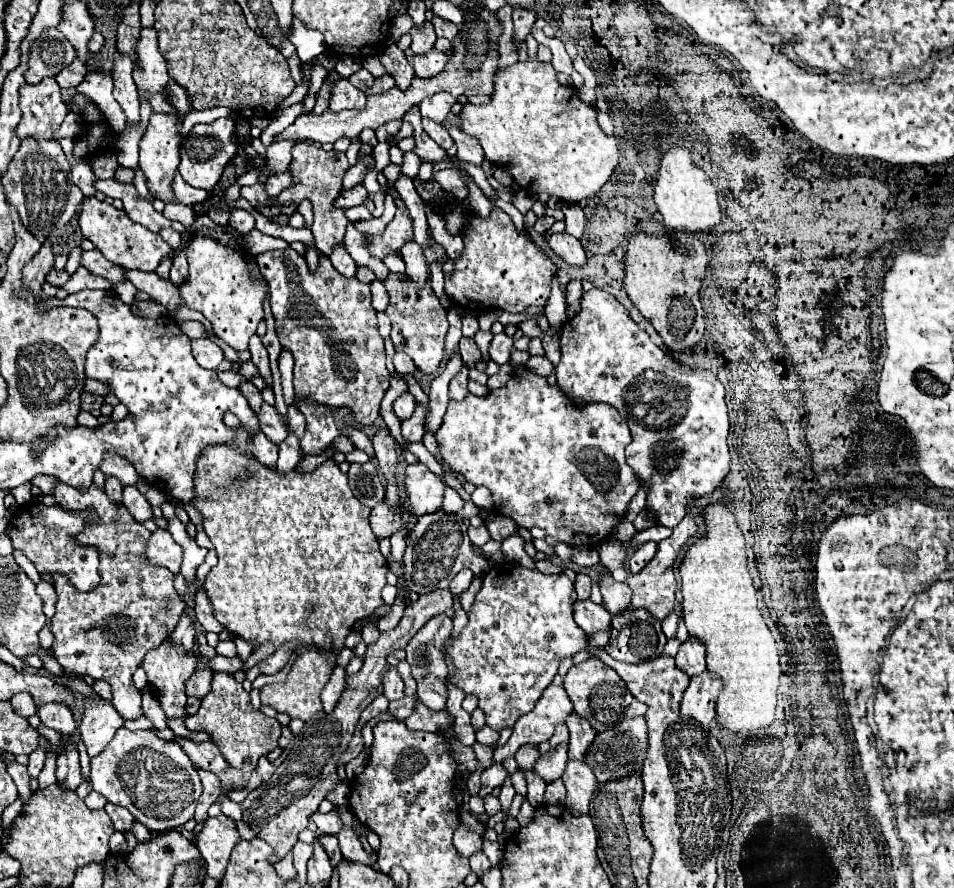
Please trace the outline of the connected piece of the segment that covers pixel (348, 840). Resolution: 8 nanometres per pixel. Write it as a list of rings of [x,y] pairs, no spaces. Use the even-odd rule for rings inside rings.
[[[343,826],[343,832],[337,834],[337,840],[341,844],[341,852],[347,860],[351,862],[360,862],[362,864],[373,864],[377,861],[377,854],[369,854],[361,844],[357,842],[357,838],[351,834],[351,826]]]

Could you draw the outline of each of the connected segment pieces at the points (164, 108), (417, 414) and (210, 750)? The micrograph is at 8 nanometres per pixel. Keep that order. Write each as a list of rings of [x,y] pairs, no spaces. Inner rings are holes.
[[[155,92],[155,94],[147,94],[145,96],[149,102],[151,102],[151,108],[153,108],[153,112],[159,112],[159,114],[177,114],[181,120],[183,120],[183,114],[179,114],[167,100],[165,100],[165,96],[161,94],[161,92]]]
[[[417,404],[413,416],[407,422],[401,422],[401,430],[403,430],[403,438],[413,442],[413,440],[423,440],[423,432],[425,432],[425,408],[421,404]]]
[[[173,736],[173,742],[177,742],[183,748],[183,752],[191,758],[195,768],[203,768],[213,774],[219,774],[227,768],[227,762],[223,762],[219,748],[215,748],[215,744],[211,742],[193,742],[181,736]]]

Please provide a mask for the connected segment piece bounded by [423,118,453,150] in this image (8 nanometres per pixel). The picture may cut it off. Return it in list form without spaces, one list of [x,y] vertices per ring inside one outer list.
[[[423,118],[423,130],[425,130],[443,150],[449,150],[449,148],[453,146],[453,138],[449,136],[449,132],[447,132],[447,128],[445,128],[443,124],[437,124],[437,122],[429,120],[429,118]]]

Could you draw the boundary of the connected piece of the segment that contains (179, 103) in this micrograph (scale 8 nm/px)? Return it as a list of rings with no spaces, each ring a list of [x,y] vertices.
[[[169,80],[167,88],[165,88],[165,96],[175,108],[179,108],[179,112],[191,112],[191,104],[187,100],[187,92],[185,92],[183,86],[179,86],[173,80]]]

